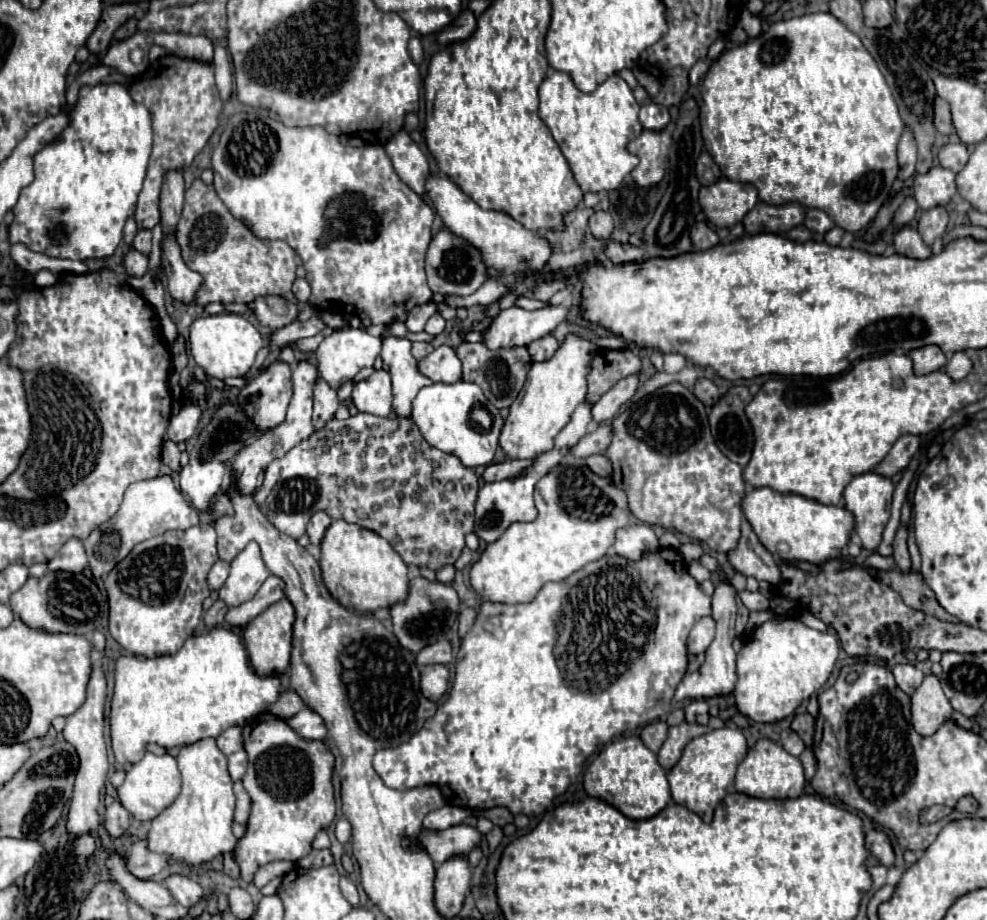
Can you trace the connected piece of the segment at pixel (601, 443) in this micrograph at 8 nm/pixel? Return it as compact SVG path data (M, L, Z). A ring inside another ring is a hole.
M601 424L597 428L593 428L589 434L585 434L571 450L569 454L573 458L587 458L591 454L601 454L607 444L611 442L611 426L609 424Z

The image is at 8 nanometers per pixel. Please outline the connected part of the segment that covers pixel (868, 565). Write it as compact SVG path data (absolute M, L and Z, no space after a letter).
M873 552L865 562L863 568L865 570L889 570L893 566L893 558L891 560L883 560L883 556L879 556L877 552Z

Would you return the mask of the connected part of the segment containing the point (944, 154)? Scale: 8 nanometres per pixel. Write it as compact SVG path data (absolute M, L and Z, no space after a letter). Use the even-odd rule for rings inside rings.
M947 144L939 150L939 162L943 168L951 168L953 172L959 172L969 160L969 150L965 144Z

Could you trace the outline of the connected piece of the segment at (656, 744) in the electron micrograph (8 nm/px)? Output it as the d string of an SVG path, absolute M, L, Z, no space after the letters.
M665 720L651 722L641 730L641 740L647 744L647 748L657 752L661 748L661 744L665 742L665 738L667 738L667 730L669 730L669 726L667 726Z

